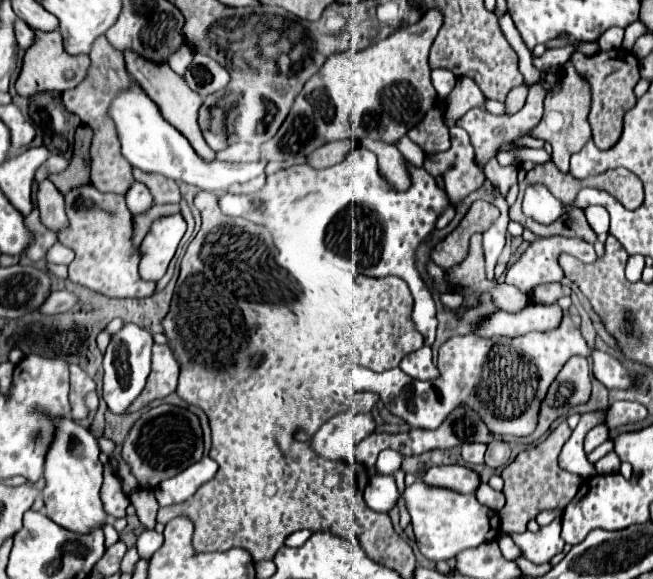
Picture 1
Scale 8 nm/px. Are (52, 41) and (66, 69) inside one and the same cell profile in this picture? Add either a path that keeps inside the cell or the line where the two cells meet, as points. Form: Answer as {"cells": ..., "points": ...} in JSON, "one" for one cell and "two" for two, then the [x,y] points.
{"cells":"one","points":[[54,55]]}

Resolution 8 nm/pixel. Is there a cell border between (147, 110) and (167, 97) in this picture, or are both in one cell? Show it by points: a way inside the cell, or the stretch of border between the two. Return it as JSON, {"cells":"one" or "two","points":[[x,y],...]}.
{"cells":"two","points":[[133,81],[138,83],[138,86],[150,97],[150,100],[158,106],[162,116],[188,139],[192,147]]}

